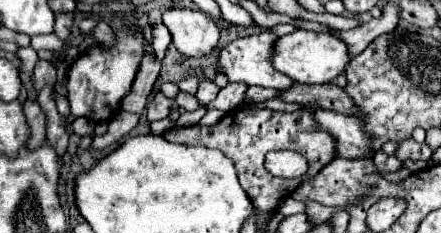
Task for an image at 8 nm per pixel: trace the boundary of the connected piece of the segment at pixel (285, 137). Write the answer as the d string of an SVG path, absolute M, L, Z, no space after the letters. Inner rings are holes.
M247 104L237 106L235 110L229 110L221 122L213 126L189 126L189 128L173 128L163 134L165 140L187 144L187 146L205 146L205 148L219 148L227 158L233 160L235 170L239 174L241 186L247 190L247 194L253 200L253 206L259 214L267 216L277 210L279 200L283 196L289 196L301 182L313 178L325 164L329 164L335 158L335 142L333 136L317 126L317 120L313 118L313 110L307 106L301 106L297 112L273 112L269 108L251 108ZM271 150L295 150L301 156L307 158L309 170L301 178L283 180L271 176L265 166L265 154Z

